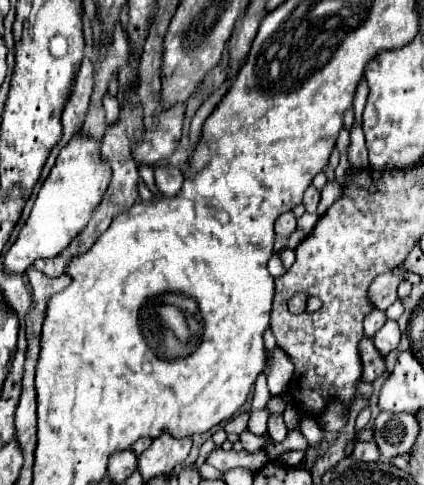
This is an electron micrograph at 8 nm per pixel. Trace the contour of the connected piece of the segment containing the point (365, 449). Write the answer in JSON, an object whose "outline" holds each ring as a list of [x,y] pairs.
{"outline":[[[358,442],[352,450],[352,456],[362,462],[376,462],[380,458],[380,450],[376,442]]]}

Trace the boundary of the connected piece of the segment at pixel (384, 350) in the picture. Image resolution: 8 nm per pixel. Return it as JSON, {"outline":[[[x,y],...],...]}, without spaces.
{"outline":[[[386,320],[386,324],[374,334],[372,340],[374,340],[374,346],[378,348],[378,352],[382,356],[386,356],[388,352],[392,352],[392,350],[398,348],[400,336],[402,336],[402,332],[398,328],[398,322],[396,320]]]}

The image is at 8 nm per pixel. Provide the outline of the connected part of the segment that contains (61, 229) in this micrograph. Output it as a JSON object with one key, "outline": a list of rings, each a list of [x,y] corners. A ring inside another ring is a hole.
{"outline":[[[76,134],[60,152],[50,176],[42,184],[30,218],[22,226],[16,242],[4,256],[6,272],[26,272],[36,258],[52,258],[68,248],[80,230],[86,228],[92,212],[108,188],[110,170],[100,160],[100,142],[90,136]]]}

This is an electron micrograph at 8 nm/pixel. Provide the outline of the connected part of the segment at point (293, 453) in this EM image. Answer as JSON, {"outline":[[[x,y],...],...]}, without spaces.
{"outline":[[[290,450],[285,452],[280,457],[280,462],[288,465],[288,466],[297,466],[302,462],[305,458],[305,452],[300,450]]]}

